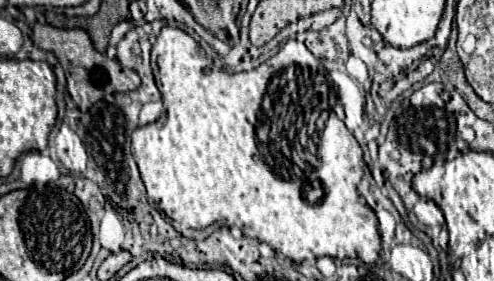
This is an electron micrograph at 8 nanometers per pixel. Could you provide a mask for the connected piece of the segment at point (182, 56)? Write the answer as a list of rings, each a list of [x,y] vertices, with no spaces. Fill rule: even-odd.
[[[164,26],[162,32],[158,34],[156,44],[152,46],[152,54],[156,54],[156,78],[158,78],[158,88],[162,92],[162,100],[164,100],[164,114],[146,126],[138,126],[132,132],[132,154],[136,158],[136,164],[140,168],[140,176],[144,180],[148,198],[158,206],[158,210],[168,218],[168,222],[176,228],[176,232],[180,232],[186,238],[194,238],[194,240],[204,240],[208,238],[214,230],[222,228],[222,226],[238,226],[244,236],[254,236],[260,242],[270,244],[276,252],[280,252],[282,256],[294,260],[296,264],[308,260],[310,256],[320,258],[320,256],[330,256],[330,258],[360,258],[364,264],[374,264],[380,256],[380,232],[378,232],[378,220],[374,216],[374,212],[360,200],[358,196],[358,182],[362,178],[362,168],[364,168],[364,160],[362,160],[362,150],[356,142],[356,138],[352,136],[352,132],[344,126],[342,120],[332,118],[332,110],[328,106],[328,80],[326,80],[326,72],[320,64],[318,58],[314,58],[314,54],[298,40],[288,40],[280,52],[276,56],[272,56],[268,62],[260,64],[254,70],[248,72],[238,72],[238,74],[228,74],[224,70],[216,70],[212,68],[212,60],[204,54],[204,50],[198,46],[198,42],[186,34],[180,28],[170,28]],[[268,92],[268,104],[262,106],[264,94]]]

